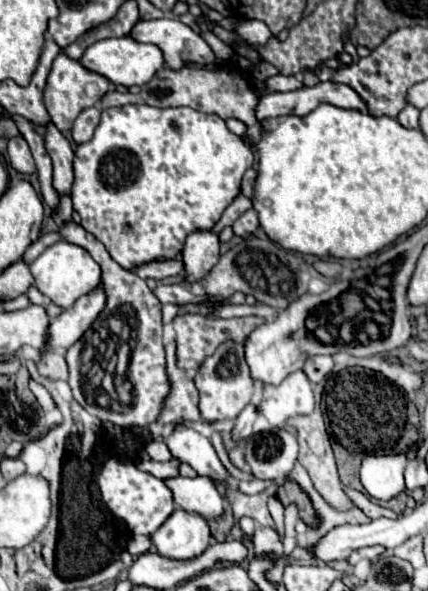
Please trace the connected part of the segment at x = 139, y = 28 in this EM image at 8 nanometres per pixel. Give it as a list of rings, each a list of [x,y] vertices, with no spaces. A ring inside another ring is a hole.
[[[162,17],[152,21],[140,19],[132,27],[130,37],[138,43],[158,45],[160,51],[164,53],[166,69],[178,71],[186,67],[186,63],[206,65],[216,59],[210,45],[202,39],[200,33],[196,33],[188,25],[172,17]]]

